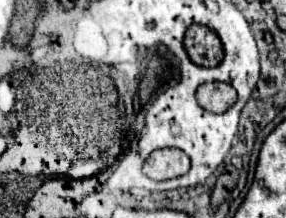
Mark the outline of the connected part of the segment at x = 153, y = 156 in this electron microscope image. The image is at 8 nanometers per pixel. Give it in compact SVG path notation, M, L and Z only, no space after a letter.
M176 147L156 149L154 153L150 153L150 157L144 163L144 173L150 179L156 179L156 181L180 177L188 169L190 169L188 155L182 149L176 149Z

